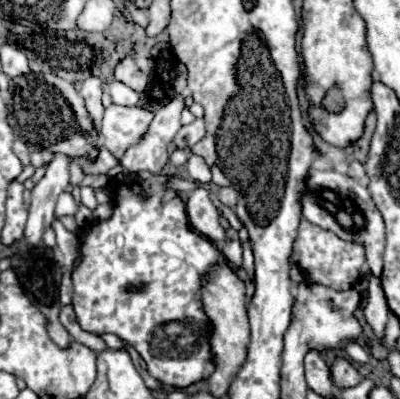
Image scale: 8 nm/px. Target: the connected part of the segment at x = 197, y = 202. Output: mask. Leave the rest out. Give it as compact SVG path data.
M199 187L193 191L193 195L189 195L187 219L189 219L189 225L199 235L211 239L213 243L225 241L225 229L219 225L219 211L211 203L205 187Z

